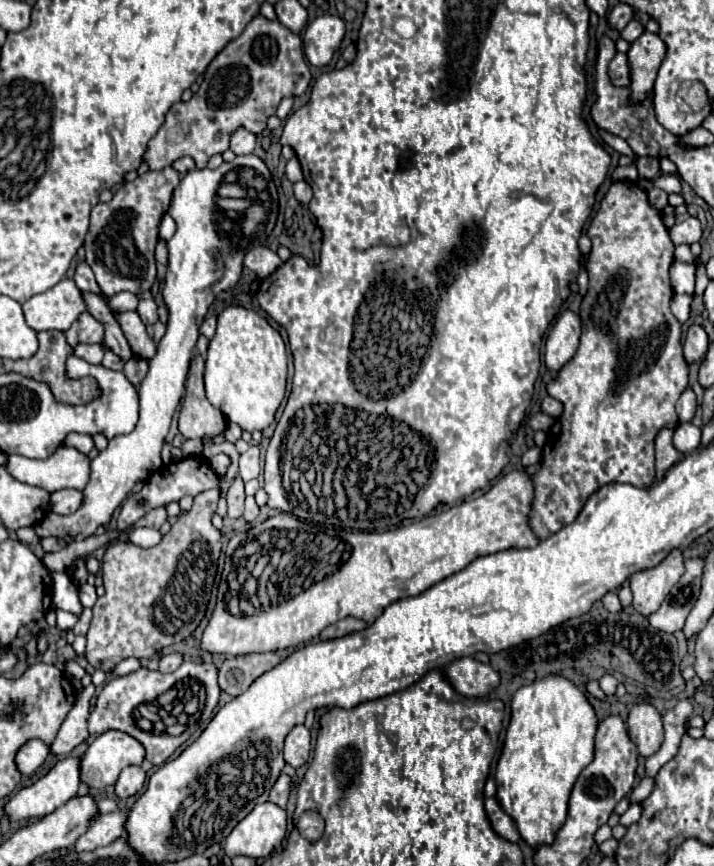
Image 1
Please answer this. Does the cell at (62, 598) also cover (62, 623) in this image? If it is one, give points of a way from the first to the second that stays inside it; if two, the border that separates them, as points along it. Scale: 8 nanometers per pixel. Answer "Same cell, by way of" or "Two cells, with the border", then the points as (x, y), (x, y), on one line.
Two cells, with the border (52, 607), (56, 607), (57, 609), (62, 609), (63, 611), (72, 613), (74, 616), (77, 616), (78, 618)

